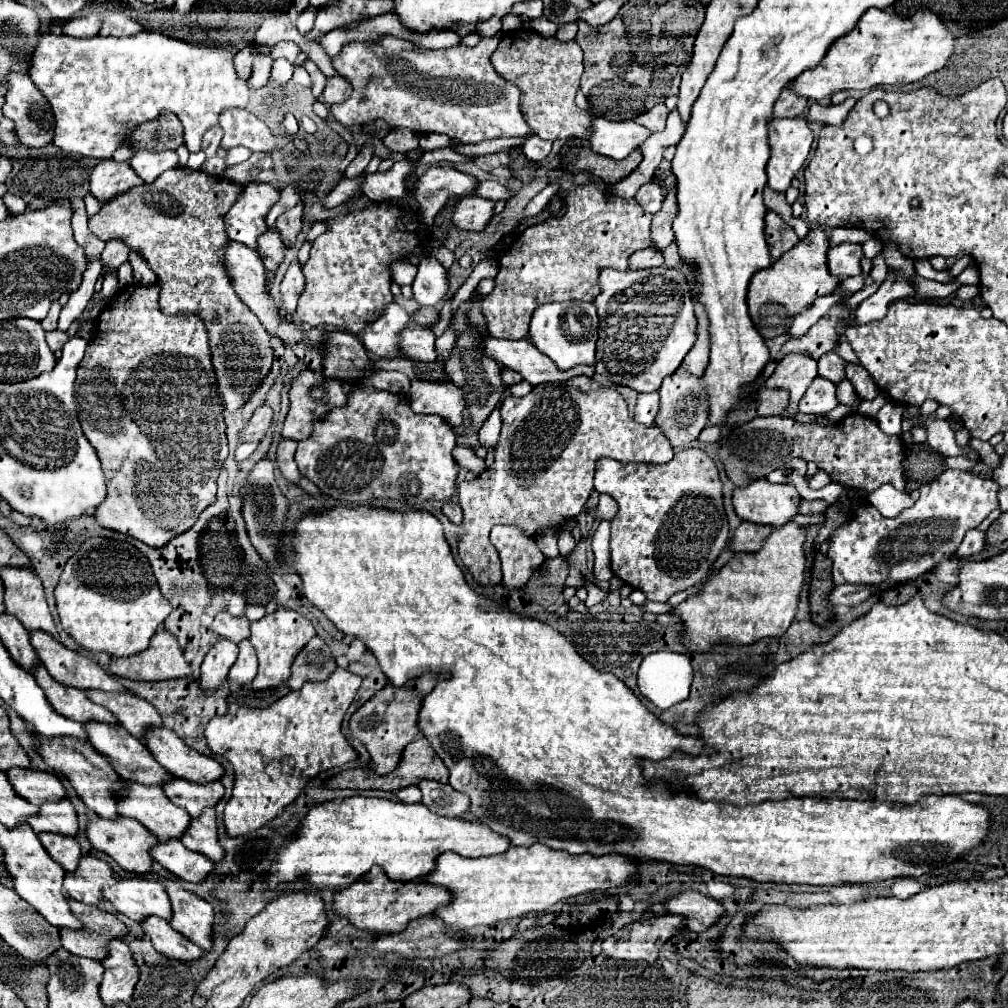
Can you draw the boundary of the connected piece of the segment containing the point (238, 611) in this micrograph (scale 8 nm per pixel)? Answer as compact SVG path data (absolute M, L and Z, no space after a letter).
M239 594L239 596L231 598L231 602L227 606L227 612L233 614L233 616L245 616L245 606L247 606L247 600L245 600L245 596Z

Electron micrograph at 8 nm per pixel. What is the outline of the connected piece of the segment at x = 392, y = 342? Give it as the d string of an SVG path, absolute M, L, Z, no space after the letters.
M391 302L381 318L369 324L363 332L363 344L377 358L405 358L399 346L401 330L407 328L409 314L395 302Z

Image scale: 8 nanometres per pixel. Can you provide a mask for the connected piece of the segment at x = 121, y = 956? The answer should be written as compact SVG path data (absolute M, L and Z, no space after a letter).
M123 940L109 942L109 956L103 960L105 974L101 982L101 1000L107 1006L117 1002L129 1002L133 988L139 980L139 966Z

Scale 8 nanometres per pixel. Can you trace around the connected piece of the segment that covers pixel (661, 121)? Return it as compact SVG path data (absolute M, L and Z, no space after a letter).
M657 104L657 106L653 106L649 112L637 116L635 122L641 124L641 126L645 126L645 128L651 130L651 132L659 132L659 130L665 128L665 120L667 120L667 116L669 116L667 106L665 106L665 104Z

